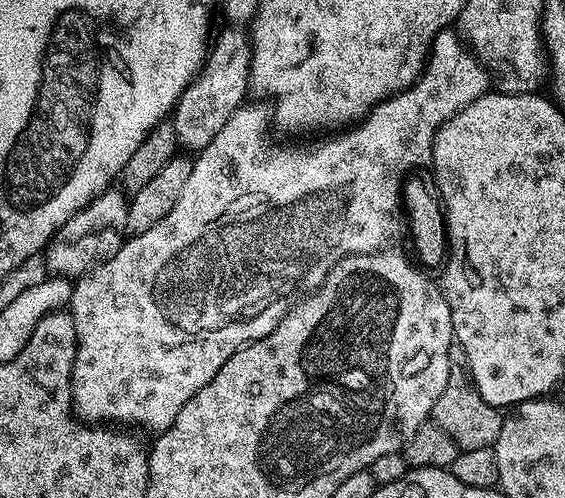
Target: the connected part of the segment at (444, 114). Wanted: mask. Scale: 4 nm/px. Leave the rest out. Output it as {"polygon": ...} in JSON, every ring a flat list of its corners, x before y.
{"polygon":[[446,29,439,34,434,43,430,46,430,54,426,57,426,65,422,69,422,75,414,81,410,87,405,88,402,92,396,92,393,96,387,97,386,100,381,100,377,105,370,108,360,122,353,126,347,127,345,130,338,130,335,136,326,136,323,140,310,140,307,144,285,144,282,140,277,140,274,137,274,132,270,129,270,112,262,104,250,104,251,102,243,103,241,108,238,108,232,118,228,118,228,122,224,122,224,126,220,130,220,134,216,134,216,138,212,138,212,142,208,142,208,146,201,149,193,157,194,165,192,166,192,175,188,177,188,182,184,182,184,194,180,194,180,202,176,202,176,206,172,206,172,210,168,210,168,214,164,214,164,218,160,218,160,222,156,222,156,226,152,226,148,230,131,235,129,238,122,241,118,246,117,252,106,257,100,264,94,265,88,272,82,273,81,276,74,280,74,293,68,305,70,316,76,322,76,338,78,339,78,349,76,350,76,358,74,359,74,369,72,370,72,378,70,385,72,386,72,394,74,395,74,407,87,421,90,422,114,422,110,420,123,420,126,424,143,424,146,428,155,428,155,433,161,434,165,428,170,428,172,422,176,422,176,414,180,414,180,410,184,410,184,402,188,402,200,390,204,390,204,386,208,386,208,382,212,382,212,378,216,378,216,374,220,370,220,366,224,366,224,362,228,362,228,358,232,358,232,354,236,354,244,345,250,344,253,340,262,340,268,334,272,334,272,330,276,330,276,326,285,318,290,309,294,307,300,300,303,294,311,294,318,291,318,288,326,279,328,274,337,266,341,260,347,260,350,256,369,256,371,254,381,253,383,250,389,249,390,244,398,236,398,231,404,228,404,209,402,189,408,177,411,174,417,173,417,168,422,168,431,163,434,158,434,139,438,131,451,117,457,115,462,109,469,107,470,104,481,99,486,95,491,87,491,77,488,75,487,69,484,67,481,60,474,55,473,51,464,43,461,35,454,36,453,29]]}

